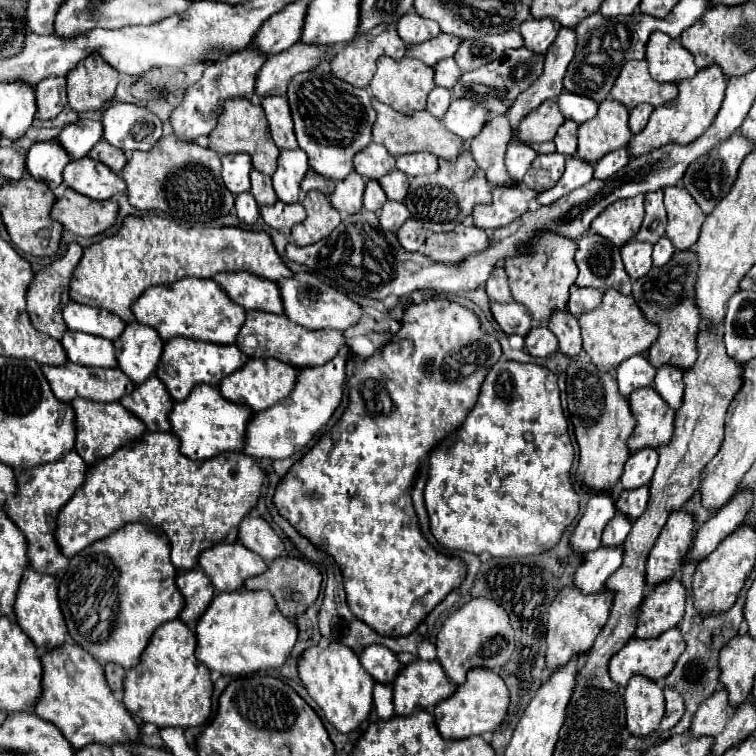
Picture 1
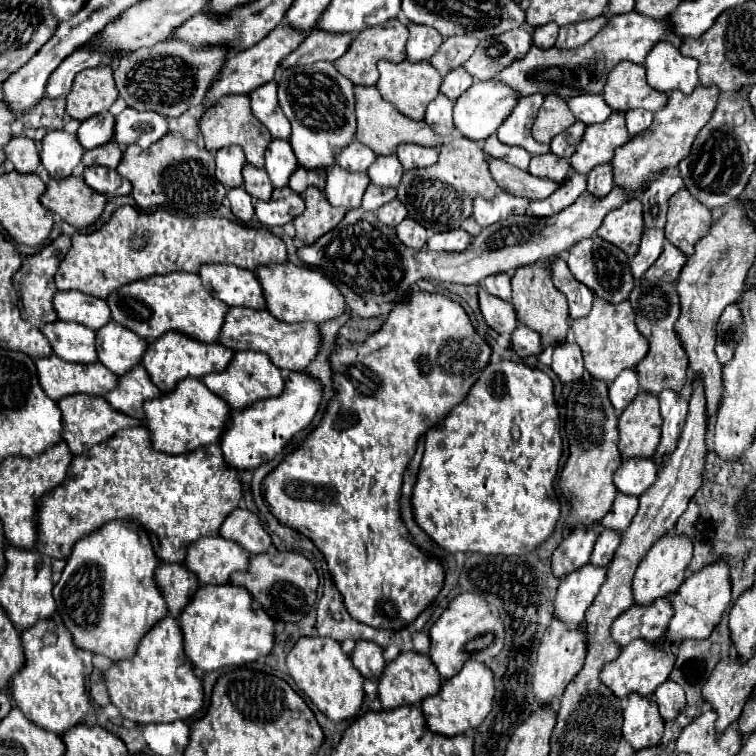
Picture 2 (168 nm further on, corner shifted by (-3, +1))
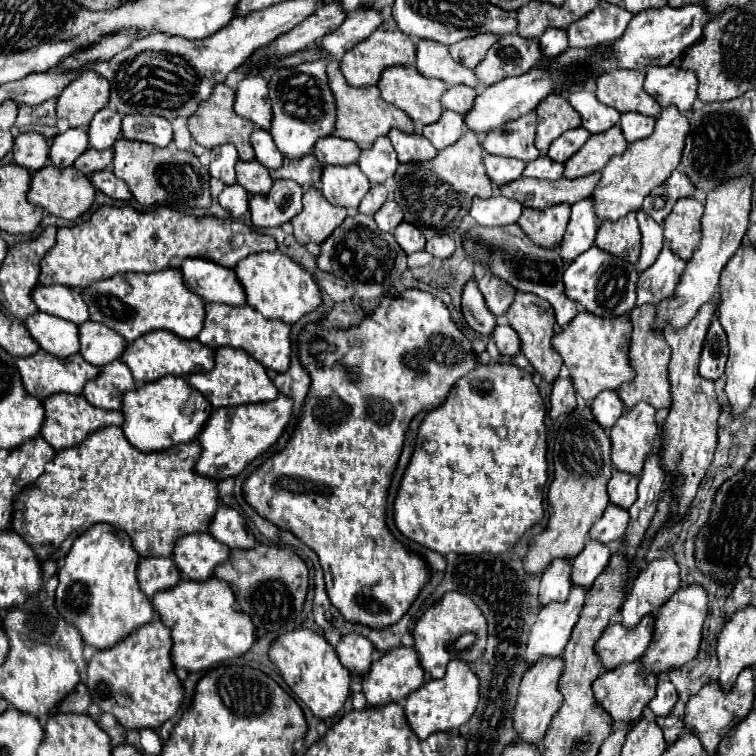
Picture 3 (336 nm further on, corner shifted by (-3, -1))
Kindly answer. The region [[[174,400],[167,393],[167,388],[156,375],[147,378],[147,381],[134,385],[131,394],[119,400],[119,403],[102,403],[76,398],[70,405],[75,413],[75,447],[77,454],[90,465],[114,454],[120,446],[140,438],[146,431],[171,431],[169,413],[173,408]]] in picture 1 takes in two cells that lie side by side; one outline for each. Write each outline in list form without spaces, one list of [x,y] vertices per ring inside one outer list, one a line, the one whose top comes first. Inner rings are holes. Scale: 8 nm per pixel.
[[[156,375],[134,385],[133,392],[119,400],[119,404],[135,414],[149,432],[171,431],[169,413],[173,403],[174,400],[167,393],[167,388]]]
[[[76,398],[71,401],[70,405],[75,413],[76,435],[74,449],[88,465],[114,454],[115,450],[119,449],[120,446],[135,441],[136,438],[140,438],[146,432],[146,426],[143,425],[143,422],[117,402],[102,403]]]

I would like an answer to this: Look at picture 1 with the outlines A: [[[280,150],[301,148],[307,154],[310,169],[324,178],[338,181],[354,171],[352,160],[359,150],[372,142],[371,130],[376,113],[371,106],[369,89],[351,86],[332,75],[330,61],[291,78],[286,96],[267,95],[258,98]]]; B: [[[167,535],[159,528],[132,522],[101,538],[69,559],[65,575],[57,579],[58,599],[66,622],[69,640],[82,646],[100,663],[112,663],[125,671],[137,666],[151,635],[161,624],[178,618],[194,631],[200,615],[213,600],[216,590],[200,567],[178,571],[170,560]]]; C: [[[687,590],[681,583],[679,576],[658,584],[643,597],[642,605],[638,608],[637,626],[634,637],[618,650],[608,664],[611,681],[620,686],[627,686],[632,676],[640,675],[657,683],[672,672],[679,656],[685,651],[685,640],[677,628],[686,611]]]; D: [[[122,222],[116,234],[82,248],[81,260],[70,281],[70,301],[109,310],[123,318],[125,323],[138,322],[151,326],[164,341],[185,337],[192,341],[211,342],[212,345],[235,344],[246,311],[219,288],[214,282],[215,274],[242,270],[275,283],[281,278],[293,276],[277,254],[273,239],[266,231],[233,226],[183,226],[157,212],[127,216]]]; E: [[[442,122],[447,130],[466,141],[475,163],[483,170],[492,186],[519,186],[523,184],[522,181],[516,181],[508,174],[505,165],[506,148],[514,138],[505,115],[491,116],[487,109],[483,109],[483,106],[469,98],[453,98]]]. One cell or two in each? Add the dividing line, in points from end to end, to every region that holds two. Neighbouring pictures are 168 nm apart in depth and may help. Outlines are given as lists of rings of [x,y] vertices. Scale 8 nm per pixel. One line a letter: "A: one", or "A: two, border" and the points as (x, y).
A: two, border (286, 96), (293, 123), (294, 136), (298, 146)
B: two, border (178, 571), (174, 577), (174, 583), (183, 599), (179, 616)
C: two, border (676, 627), (667, 629), (657, 637), (634, 637)
D: two, border (213, 279), (211, 277), (187, 275), (170, 283), (151, 285), (129, 307), (136, 321)
E: two, border (491, 116), (484, 123), (479, 133), (468, 144)

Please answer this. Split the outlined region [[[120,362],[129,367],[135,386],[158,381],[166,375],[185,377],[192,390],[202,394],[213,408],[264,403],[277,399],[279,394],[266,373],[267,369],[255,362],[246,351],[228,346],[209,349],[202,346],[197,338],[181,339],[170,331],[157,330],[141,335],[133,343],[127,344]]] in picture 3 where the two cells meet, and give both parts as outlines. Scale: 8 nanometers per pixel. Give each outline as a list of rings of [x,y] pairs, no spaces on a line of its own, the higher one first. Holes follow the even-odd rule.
[[[157,330],[141,335],[133,343],[127,344],[120,356],[120,362],[129,367],[135,386],[142,386],[166,375],[187,378],[190,372],[211,371],[214,367],[214,352],[215,350],[202,346],[197,338],[181,339],[170,331]]]
[[[217,347],[214,352],[214,367],[211,371],[190,372],[187,382],[213,408],[242,406],[250,403],[264,403],[278,398],[278,389],[272,383],[261,363],[255,362],[246,351],[234,347]]]

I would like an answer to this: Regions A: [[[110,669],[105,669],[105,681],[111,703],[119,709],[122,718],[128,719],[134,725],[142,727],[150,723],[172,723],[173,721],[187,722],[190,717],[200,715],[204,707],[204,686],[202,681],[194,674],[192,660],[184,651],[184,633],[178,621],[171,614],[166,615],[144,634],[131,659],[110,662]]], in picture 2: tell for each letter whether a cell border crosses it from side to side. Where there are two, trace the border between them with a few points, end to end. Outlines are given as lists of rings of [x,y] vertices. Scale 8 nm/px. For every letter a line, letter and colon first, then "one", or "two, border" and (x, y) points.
A: one

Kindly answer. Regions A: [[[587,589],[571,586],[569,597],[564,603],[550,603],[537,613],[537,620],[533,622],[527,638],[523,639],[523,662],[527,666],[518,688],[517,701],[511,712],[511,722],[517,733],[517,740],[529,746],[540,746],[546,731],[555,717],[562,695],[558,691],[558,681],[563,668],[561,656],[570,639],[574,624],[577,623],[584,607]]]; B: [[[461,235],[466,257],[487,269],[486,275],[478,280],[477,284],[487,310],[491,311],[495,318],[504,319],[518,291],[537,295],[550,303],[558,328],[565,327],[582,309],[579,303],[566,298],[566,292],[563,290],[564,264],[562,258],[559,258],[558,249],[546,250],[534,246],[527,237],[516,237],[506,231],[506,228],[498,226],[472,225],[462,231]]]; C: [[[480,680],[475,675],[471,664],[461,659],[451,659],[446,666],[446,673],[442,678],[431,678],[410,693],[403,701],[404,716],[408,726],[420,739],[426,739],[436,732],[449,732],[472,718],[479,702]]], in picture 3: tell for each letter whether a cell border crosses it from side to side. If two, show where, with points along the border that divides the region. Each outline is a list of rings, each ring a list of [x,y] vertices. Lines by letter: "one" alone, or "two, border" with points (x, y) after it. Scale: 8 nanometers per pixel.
A: two, border (560, 658), (542, 657), (528, 669)
B: two, border (487, 272), (489, 271), (495, 276), (502, 278), (517, 291)
C: one

